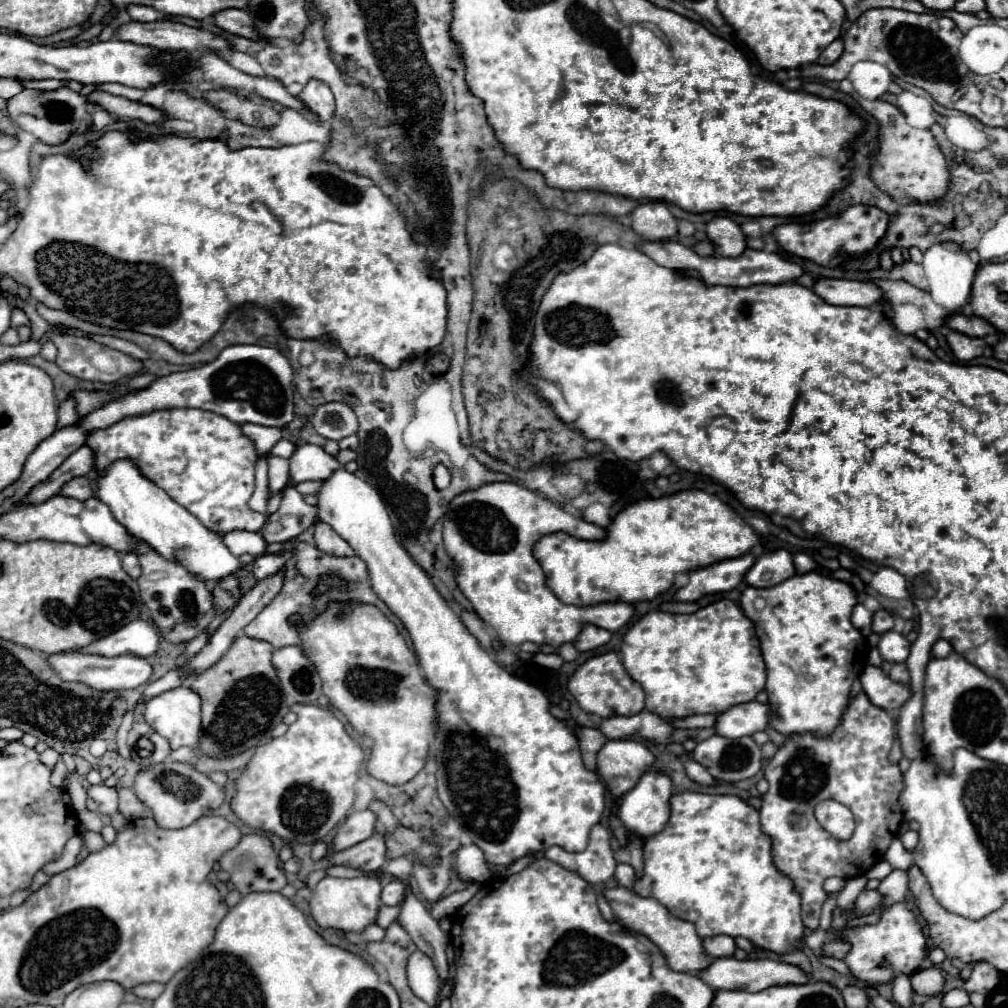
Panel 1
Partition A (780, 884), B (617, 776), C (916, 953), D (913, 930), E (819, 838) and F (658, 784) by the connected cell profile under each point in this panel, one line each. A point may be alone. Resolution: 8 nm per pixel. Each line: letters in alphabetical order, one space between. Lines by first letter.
A
B
C D
E
F

